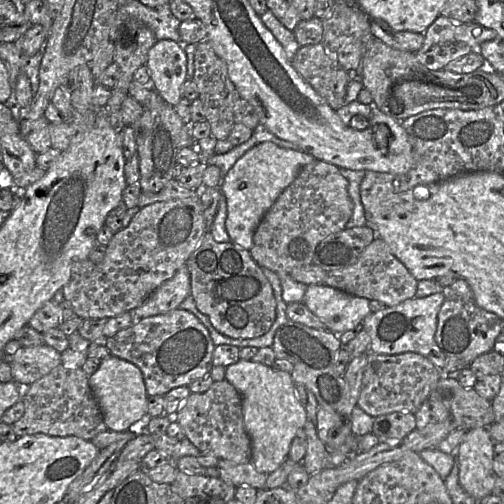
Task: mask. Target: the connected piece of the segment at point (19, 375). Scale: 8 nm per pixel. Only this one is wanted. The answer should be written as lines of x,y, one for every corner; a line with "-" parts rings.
45,343
21,347
10,363
13,381
28,386
61,364
61,353

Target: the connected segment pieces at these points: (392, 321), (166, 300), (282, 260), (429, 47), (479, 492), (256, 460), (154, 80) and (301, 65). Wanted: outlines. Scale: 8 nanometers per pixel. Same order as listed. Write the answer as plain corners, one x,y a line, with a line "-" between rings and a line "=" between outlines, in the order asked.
445,293
407,299
396,306
387,306
378,312
371,312
363,321
363,328
370,335
370,352
377,354
401,354
416,352
429,359
437,368
443,370
447,357
435,340
438,313
445,300
=
186,264
172,278
163,282
140,306
132,312
135,319
164,314
179,307
190,295
190,272
=
315,159
305,165
295,180
278,196
272,207
263,216
253,236
249,250
251,257
260,266
275,273
289,274
293,269
312,263
317,245
329,235
346,228
351,218
353,202
348,194
348,181
333,164
=
438,16
424,32
421,48
415,53
417,60
429,70
441,70
449,62
470,52
479,52
479,45
494,39
495,30
477,22
455,22
444,16
=
488,428
467,430
458,446
460,486
477,502
492,494
497,478
493,469
495,442
=
239,359
225,368
225,379
239,392
242,398
244,428
251,440
251,462
262,473
275,471
286,459
293,438
298,429
308,420
307,412
296,394
295,382
291,373
274,369
253,360
=
158,40
148,51
146,62
152,88
171,106
183,97
181,86
187,79
187,55
173,40
=
322,43
299,47
291,65
334,111
347,104
348,72

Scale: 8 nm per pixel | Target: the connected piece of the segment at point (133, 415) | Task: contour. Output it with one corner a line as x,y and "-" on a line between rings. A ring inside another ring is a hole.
108,355
99,363
98,369
89,377
89,385
97,400
107,429
126,431
147,416
147,397
143,374
133,363

